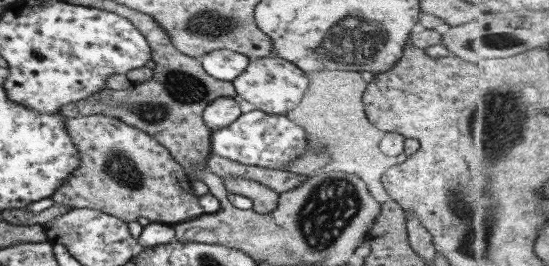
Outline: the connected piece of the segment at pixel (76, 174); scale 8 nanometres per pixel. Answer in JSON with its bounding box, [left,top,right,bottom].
[50,115,203,224]

